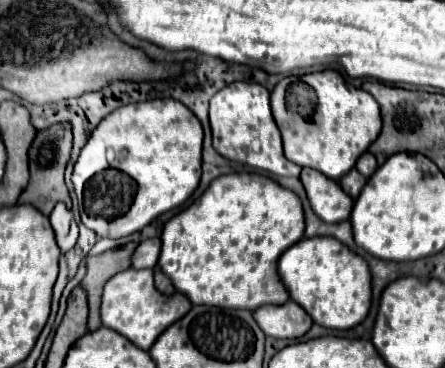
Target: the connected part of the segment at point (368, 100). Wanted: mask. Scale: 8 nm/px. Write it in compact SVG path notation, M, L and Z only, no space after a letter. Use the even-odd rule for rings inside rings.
M320 70L320 72L312 72L304 76L288 76L284 78L284 82L280 80L276 88L272 90L272 108L274 108L274 120L282 132L284 156L302 168L308 166L308 168L320 170L324 176L332 180L340 180L344 174L348 174L354 168L360 154L368 150L368 146L378 138L380 128L382 128L380 106L374 100L374 96L360 88L350 90L338 70Z

